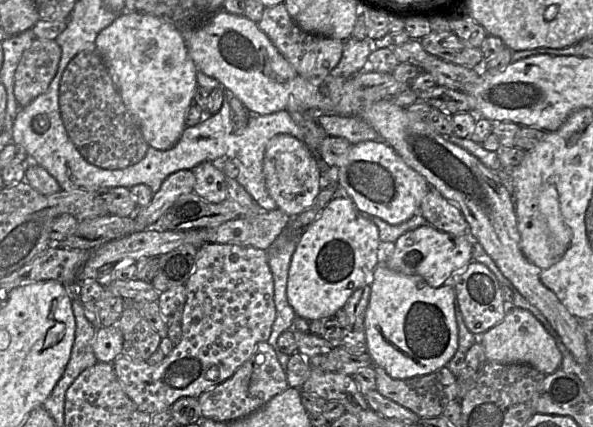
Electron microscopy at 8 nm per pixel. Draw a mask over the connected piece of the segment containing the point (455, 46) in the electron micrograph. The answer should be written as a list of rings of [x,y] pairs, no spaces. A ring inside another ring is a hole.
[[[431,31],[420,42],[427,53],[444,61],[467,68],[480,68],[483,64],[481,48],[472,47],[452,31]]]

